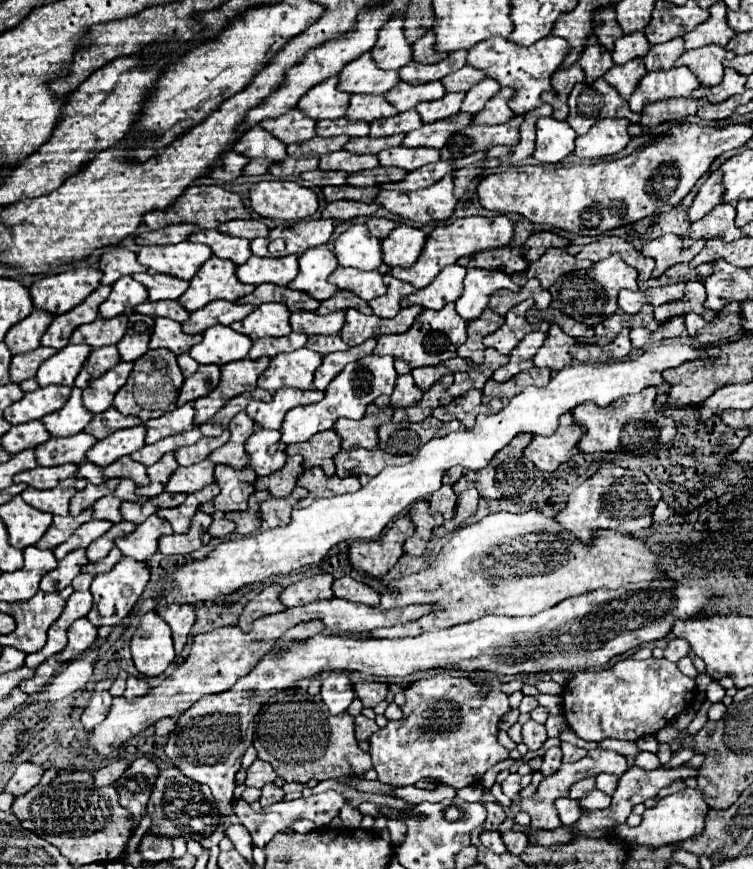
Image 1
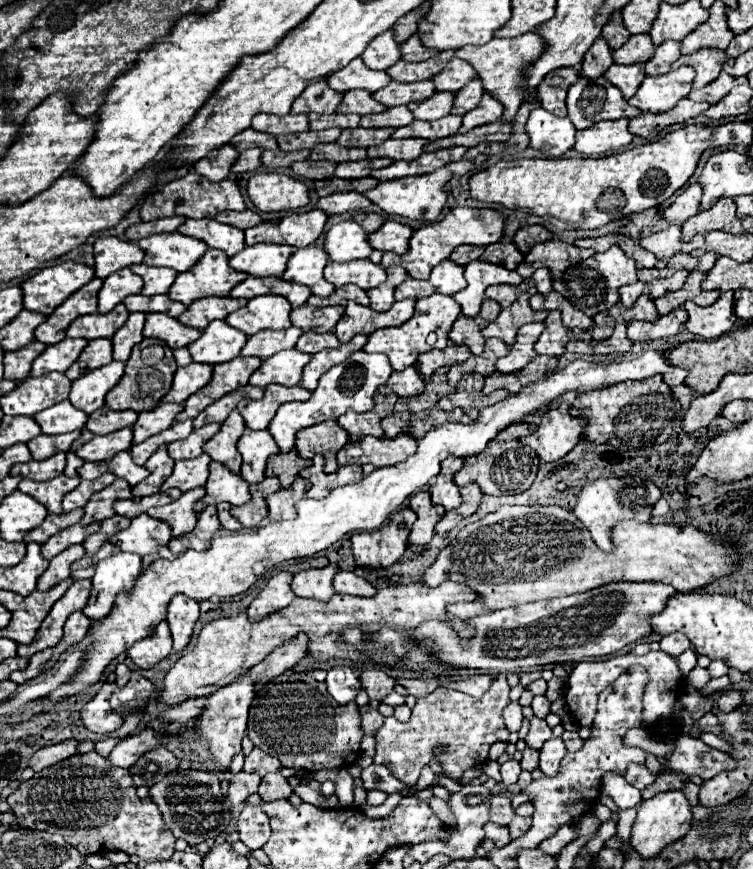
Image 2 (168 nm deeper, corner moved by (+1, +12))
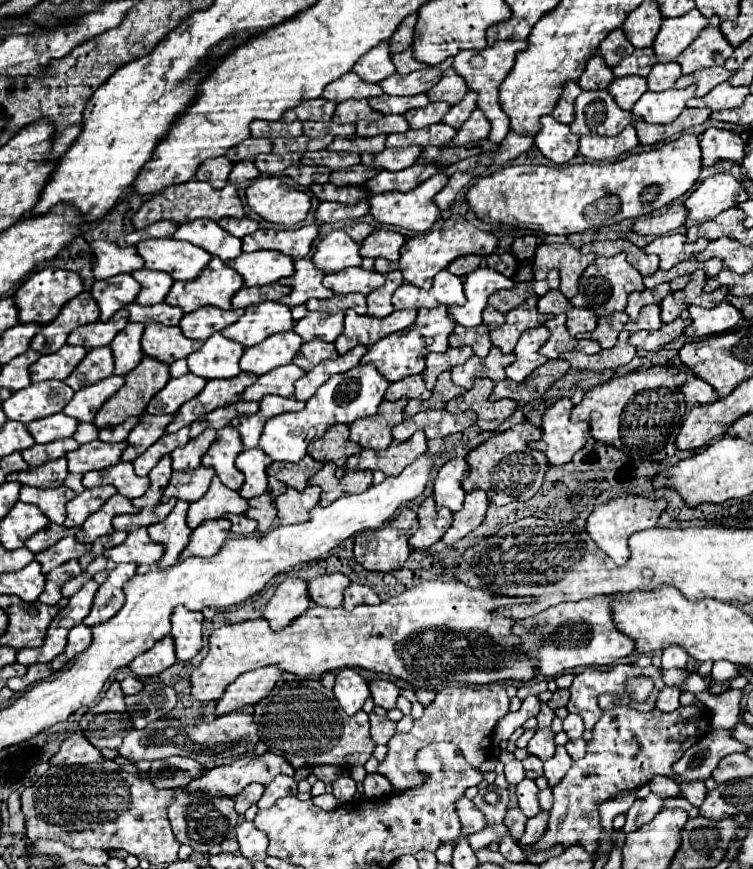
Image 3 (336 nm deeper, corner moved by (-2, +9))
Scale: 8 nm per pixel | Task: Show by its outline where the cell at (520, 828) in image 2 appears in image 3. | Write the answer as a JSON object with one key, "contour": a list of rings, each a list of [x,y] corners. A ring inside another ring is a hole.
{"contour":[[[541,811],[539,815],[531,817],[525,825],[525,833],[521,837],[521,843],[523,845],[535,845],[543,837],[543,833],[547,831],[547,819],[549,819],[547,811]]]}

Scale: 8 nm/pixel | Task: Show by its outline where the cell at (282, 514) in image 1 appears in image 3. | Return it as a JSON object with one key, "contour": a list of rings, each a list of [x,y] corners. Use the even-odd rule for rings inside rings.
{"contour":[[[307,485],[305,491],[287,489],[283,495],[275,499],[277,505],[277,517],[281,525],[295,525],[311,519],[309,511],[317,505],[321,489],[317,485]]]}

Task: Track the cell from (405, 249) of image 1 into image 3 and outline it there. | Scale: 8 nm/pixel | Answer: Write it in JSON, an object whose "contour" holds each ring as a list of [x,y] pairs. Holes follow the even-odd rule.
{"contour":[[[375,229],[363,243],[361,243],[361,257],[385,257],[389,261],[399,259],[399,249],[403,245],[405,237],[395,231],[385,231],[385,229]]]}

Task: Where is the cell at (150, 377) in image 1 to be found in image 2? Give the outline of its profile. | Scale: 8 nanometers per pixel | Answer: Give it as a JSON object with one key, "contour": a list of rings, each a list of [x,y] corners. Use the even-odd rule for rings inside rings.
{"contour":[[[144,340],[142,344],[134,346],[132,356],[126,362],[126,372],[120,378],[120,382],[116,384],[116,388],[112,388],[106,396],[106,404],[112,410],[136,410],[136,412],[144,412],[144,410],[152,410],[162,402],[162,396],[166,396],[166,392],[172,388],[172,380],[174,380],[174,372],[176,372],[176,360],[172,356],[172,350],[166,346],[166,374],[162,370],[158,370],[156,366],[150,366],[144,362],[142,358],[142,348],[146,348],[150,342]]]}

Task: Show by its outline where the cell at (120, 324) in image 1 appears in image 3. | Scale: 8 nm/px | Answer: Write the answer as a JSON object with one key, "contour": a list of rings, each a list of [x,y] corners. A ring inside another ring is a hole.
{"contour":[[[119,309],[109,321],[95,321],[95,323],[91,323],[91,325],[81,325],[81,327],[77,327],[71,335],[69,335],[69,339],[67,339],[67,343],[69,345],[81,345],[81,347],[85,347],[85,349],[97,349],[97,347],[105,347],[105,345],[109,345],[113,339],[115,339],[115,335],[119,333],[119,331],[123,331],[125,329],[125,325],[129,323],[129,315],[127,315],[127,309]]]}

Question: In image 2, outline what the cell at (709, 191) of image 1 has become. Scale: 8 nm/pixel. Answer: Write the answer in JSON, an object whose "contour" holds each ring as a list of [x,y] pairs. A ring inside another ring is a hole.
{"contour":[[[698,182],[686,186],[686,190],[674,200],[674,204],[664,210],[664,218],[670,222],[686,222],[690,216],[698,212],[700,196],[702,196],[702,188]]]}

